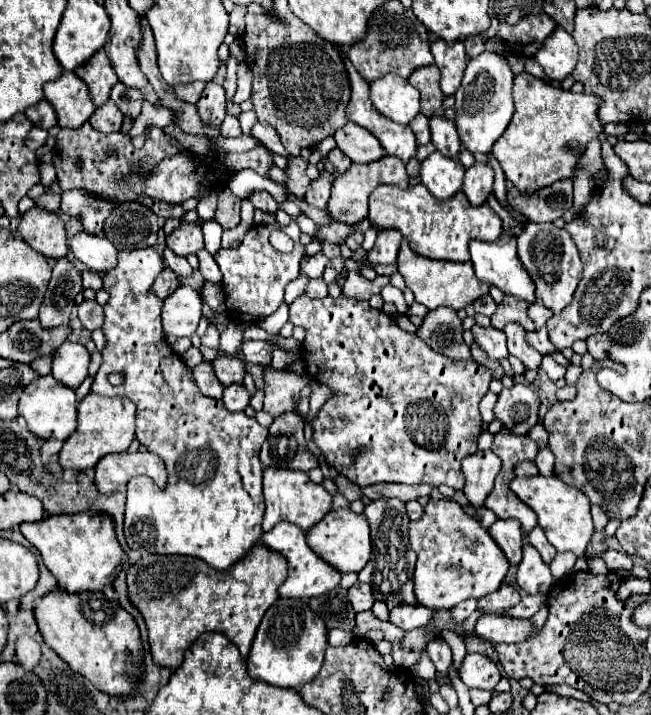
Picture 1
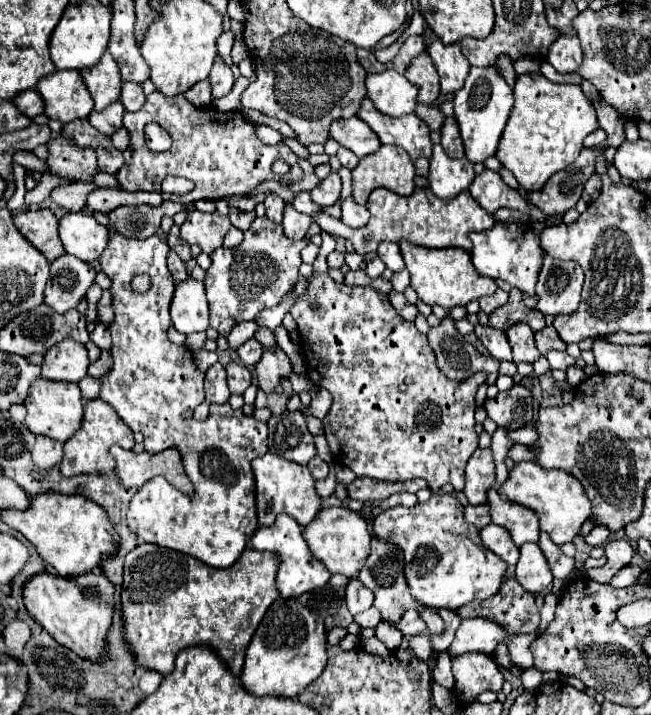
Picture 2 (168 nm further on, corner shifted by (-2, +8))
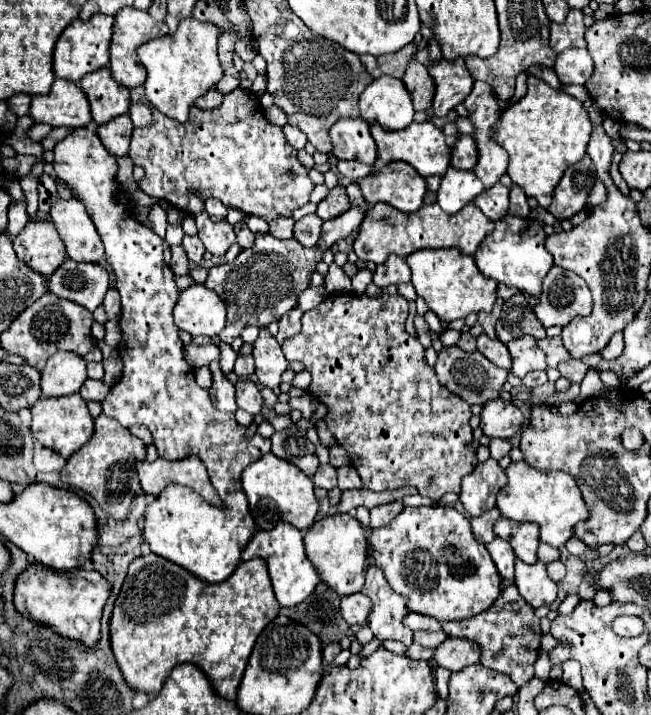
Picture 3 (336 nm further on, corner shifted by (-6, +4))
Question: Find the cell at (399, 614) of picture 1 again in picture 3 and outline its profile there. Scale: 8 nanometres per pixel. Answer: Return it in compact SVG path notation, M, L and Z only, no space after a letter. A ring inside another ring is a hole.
M414 631L414 641L424 645L424 647L438 647L442 641L446 639L444 631L436 631L436 633L428 633L428 631Z

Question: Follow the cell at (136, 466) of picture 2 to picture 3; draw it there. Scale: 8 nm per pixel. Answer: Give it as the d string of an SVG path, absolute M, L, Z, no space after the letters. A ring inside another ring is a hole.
M186 457L186 459L176 459L176 461L156 459L154 463L138 461L136 473L140 477L140 487L146 495L156 497L166 485L178 483L200 493L206 503L214 507L222 505L216 489L212 487L208 479L204 463L198 457Z

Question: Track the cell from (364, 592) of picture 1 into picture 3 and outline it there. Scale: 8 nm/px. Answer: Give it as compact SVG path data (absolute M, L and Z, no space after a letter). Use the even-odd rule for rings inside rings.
M352 593L350 597L342 597L340 603L340 613L350 625L366 625L370 609L372 601L364 593Z

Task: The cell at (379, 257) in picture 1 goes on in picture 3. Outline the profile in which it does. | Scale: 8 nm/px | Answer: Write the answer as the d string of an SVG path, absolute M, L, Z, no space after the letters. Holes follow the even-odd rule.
M390 255L382 265L376 267L374 271L374 283L382 289L388 285L398 285L410 281L410 267L402 257Z

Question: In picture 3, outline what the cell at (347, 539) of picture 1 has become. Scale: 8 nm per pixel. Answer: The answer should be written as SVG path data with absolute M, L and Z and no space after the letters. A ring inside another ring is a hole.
M348 513L326 515L316 521L304 535L306 555L320 573L322 581L330 585L338 595L352 595L364 587L364 575L368 569L368 541L360 521Z

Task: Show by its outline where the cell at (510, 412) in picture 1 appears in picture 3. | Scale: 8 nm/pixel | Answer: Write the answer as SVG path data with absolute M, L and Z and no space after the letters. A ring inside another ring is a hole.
M494 399L488 401L480 415L480 427L488 437L502 437L510 439L516 435L524 425L522 411L512 401Z

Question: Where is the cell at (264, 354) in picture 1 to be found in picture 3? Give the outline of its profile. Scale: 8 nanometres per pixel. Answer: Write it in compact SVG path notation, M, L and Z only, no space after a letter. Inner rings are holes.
M238 355L234 373L236 373L238 377L242 377L242 379L250 377L250 375L254 373L254 357L252 357L252 355Z

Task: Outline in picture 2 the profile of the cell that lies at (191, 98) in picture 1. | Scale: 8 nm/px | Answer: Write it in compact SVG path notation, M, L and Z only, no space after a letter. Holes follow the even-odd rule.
M200 81L200 83L196 83L194 87L190 87L186 93L184 93L184 97L190 101L190 103L194 103L196 107L204 107L204 105L210 105L212 103L212 91L210 91L210 81Z

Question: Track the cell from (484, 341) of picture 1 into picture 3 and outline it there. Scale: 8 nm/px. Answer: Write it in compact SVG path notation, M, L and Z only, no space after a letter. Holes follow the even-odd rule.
M482 333L482 335L478 337L478 351L480 351L486 359L490 359L494 365L498 365L498 367L502 367L502 369L508 369L508 371L512 369L512 357L510 357L506 345L500 343L498 339L490 339L486 333Z

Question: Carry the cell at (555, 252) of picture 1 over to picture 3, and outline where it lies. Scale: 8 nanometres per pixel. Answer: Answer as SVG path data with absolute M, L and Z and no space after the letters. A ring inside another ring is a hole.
M552 267L544 279L540 303L534 307L536 317L544 327L564 327L574 317L590 315L592 295L588 285L572 271Z

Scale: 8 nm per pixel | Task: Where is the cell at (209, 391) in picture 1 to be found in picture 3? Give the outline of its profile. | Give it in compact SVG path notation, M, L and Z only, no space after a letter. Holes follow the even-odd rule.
M214 361L210 365L210 371L212 371L212 385L210 385L210 399L212 399L212 405L220 411L230 411L234 413L238 407L236 407L236 399L234 399L234 385L230 383L230 379L222 373L218 361Z

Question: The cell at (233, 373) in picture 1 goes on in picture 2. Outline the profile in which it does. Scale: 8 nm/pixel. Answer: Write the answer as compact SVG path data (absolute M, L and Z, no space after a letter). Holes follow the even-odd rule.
M230 363L226 367L228 371L228 387L234 395L244 395L244 391L252 385L252 373L248 367L238 365L238 363Z

